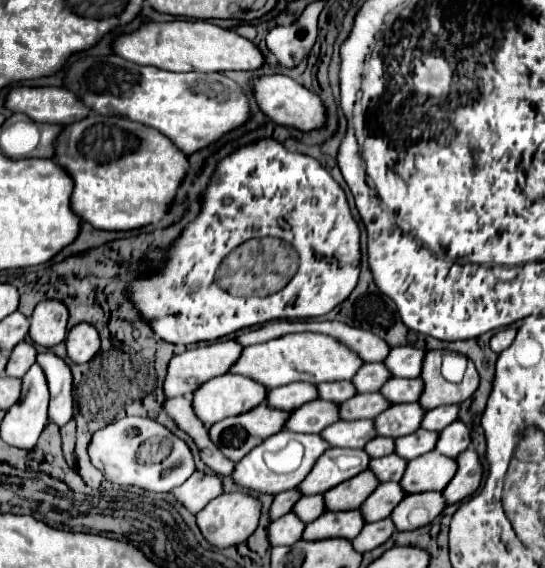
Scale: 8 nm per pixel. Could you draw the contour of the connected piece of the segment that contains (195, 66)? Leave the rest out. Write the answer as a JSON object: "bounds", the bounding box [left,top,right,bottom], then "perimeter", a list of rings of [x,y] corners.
{"bounds":[112,21,264,73],"perimeter":[[[166,21],[166,23],[142,23],[132,33],[120,33],[112,41],[112,51],[126,59],[134,61],[138,65],[152,65],[166,71],[200,71],[200,73],[212,73],[212,71],[250,71],[258,69],[264,63],[264,57],[256,45],[252,45],[248,39],[240,37],[238,33],[230,29],[222,29],[218,25],[206,23],[206,21]]]}

